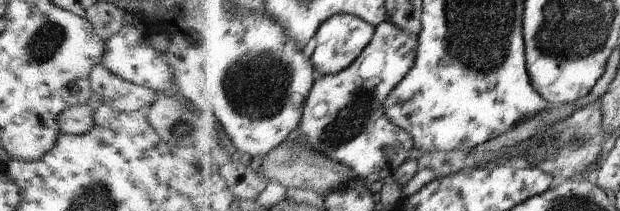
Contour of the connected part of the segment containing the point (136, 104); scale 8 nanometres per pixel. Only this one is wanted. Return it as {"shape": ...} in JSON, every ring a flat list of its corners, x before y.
{"shape":[[101,62,90,73,91,89,100,93,104,104,120,112,137,111,149,107,155,100,155,90,135,85,109,71]]}

